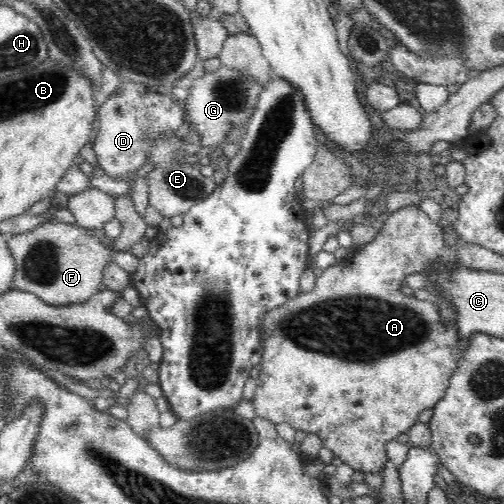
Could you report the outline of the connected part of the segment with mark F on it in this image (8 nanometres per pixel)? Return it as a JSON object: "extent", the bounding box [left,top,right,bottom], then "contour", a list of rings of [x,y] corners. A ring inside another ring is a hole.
{"extent":[8,222,118,306],"contour":[[[65,222],[42,223],[30,231],[15,235],[8,240],[8,250],[14,257],[14,267],[16,267],[12,288],[36,294],[49,305],[64,306],[86,302],[99,291],[98,286],[103,282],[104,268],[113,260],[113,253],[118,251],[100,238],[106,238],[104,229],[87,229]]]}

